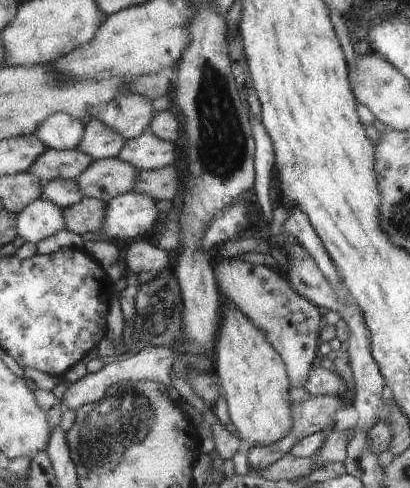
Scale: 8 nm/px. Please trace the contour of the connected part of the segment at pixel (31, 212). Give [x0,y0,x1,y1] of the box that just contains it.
[17,199,66,244]

